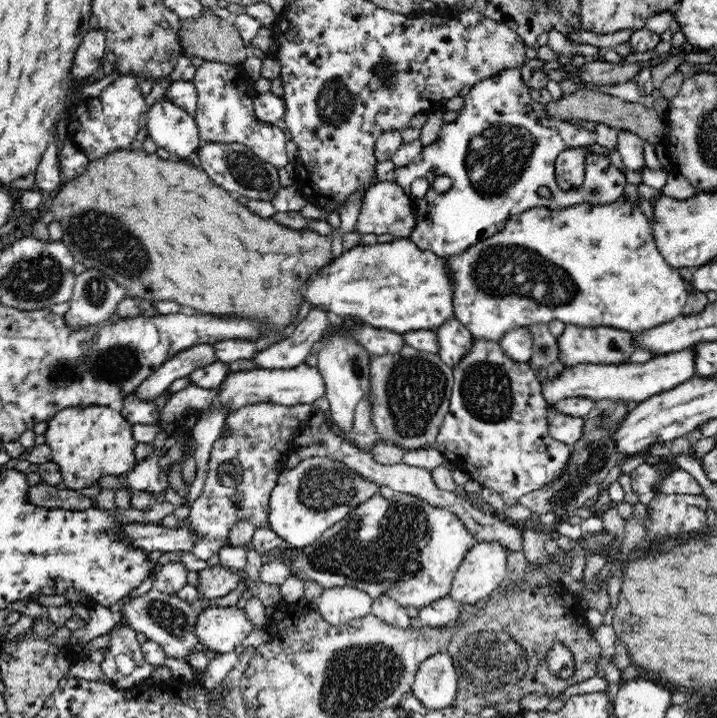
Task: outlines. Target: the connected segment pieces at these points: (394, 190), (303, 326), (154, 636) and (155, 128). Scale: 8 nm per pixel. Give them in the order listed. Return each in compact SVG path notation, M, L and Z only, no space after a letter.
M378 181L374 186L368 186L364 190L361 200L361 211L358 215L358 222L354 225L353 230L364 233L375 234L392 234L394 238L408 238L416 226L416 209L412 204L412 199L404 189L395 183L395 181Z
M312 307L290 337L257 351L252 361L258 369L290 369L306 363L314 344L334 322L335 318L328 311Z
M154 588L141 596L130 598L121 607L121 616L132 630L143 632L147 640L160 644L167 657L183 658L186 662L187 657L194 654L194 646L200 643L194 634L198 615L190 603L180 599L178 595L166 594Z
M165 95L158 99L147 112L147 136L150 137L160 148L167 150L172 158L198 161L198 148L201 138L195 117L188 114L183 108L172 104Z

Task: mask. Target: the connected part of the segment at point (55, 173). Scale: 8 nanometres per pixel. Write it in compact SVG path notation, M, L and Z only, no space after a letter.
M51 140L46 147L46 152L42 156L38 169L33 174L35 180L34 189L46 190L46 192L60 190L64 178L61 175L58 154L60 154L60 147L54 143L54 140Z

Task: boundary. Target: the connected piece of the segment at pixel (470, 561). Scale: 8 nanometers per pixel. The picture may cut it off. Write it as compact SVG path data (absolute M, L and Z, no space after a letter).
M499 542L476 543L463 558L454 575L449 595L463 605L479 605L492 596L498 589L507 573L507 554L509 553Z

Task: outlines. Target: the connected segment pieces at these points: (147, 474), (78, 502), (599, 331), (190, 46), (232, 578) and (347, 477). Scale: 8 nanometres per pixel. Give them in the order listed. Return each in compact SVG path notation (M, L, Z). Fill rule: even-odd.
M152 454L136 462L134 470L128 471L124 476L129 488L134 491L151 492L151 494L158 495L162 501L160 493L168 490L170 484L168 484L167 473L160 468L158 461L158 457Z
M38 484L28 486L29 502L39 508L62 508L63 510L86 511L97 509L91 497L82 495L79 491L58 486Z
M566 325L564 331L558 336L560 347L560 363L564 367L572 367L578 364L614 364L622 365L634 354L635 334L632 331L623 331L614 327L597 326L581 327L578 325Z
M202 8L202 14L196 21L181 19L179 41L188 57L198 56L204 61L222 62L232 66L241 66L245 62L248 52L242 42L239 31L232 21L225 21L216 16L209 8Z
M218 564L196 572L193 581L200 595L209 600L230 594L238 586L239 579L229 568Z
M328 456L314 457L302 460L294 468L282 470L278 476L276 486L272 488L269 501L270 529L288 542L292 547L304 548L314 544L328 528L343 520L354 508L368 501L374 494L380 493L380 486L370 480L362 479L361 476L348 468L343 462L338 462Z

